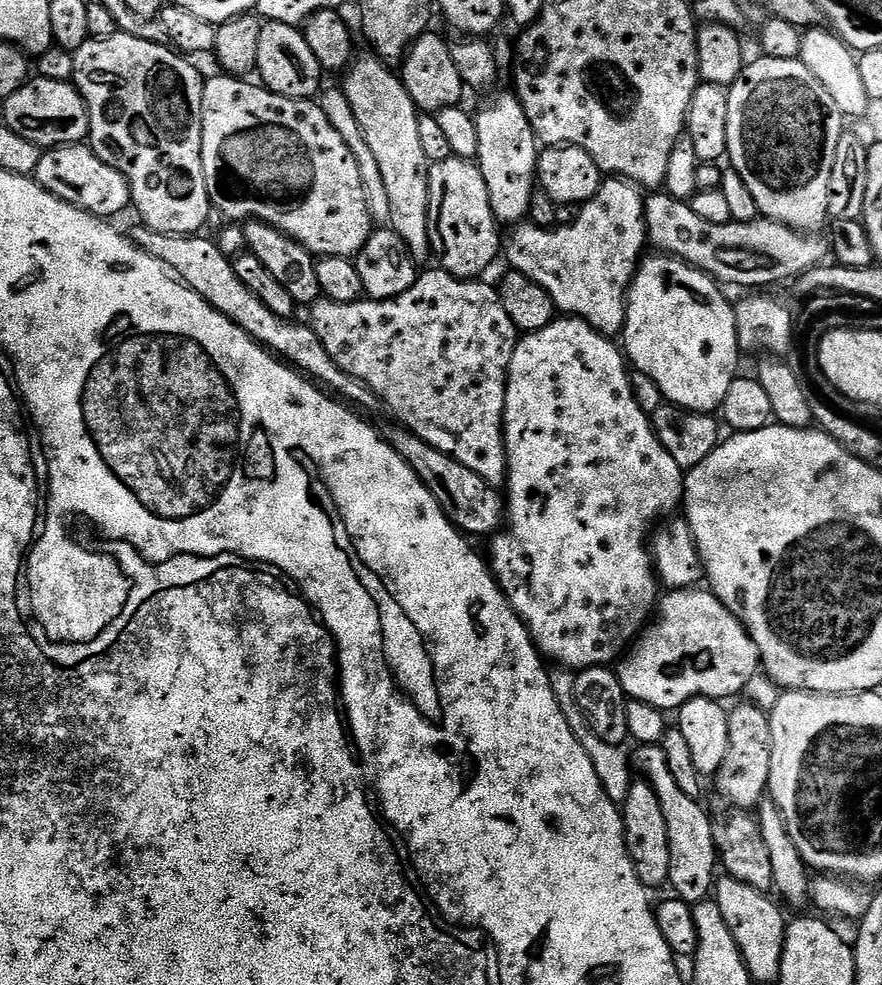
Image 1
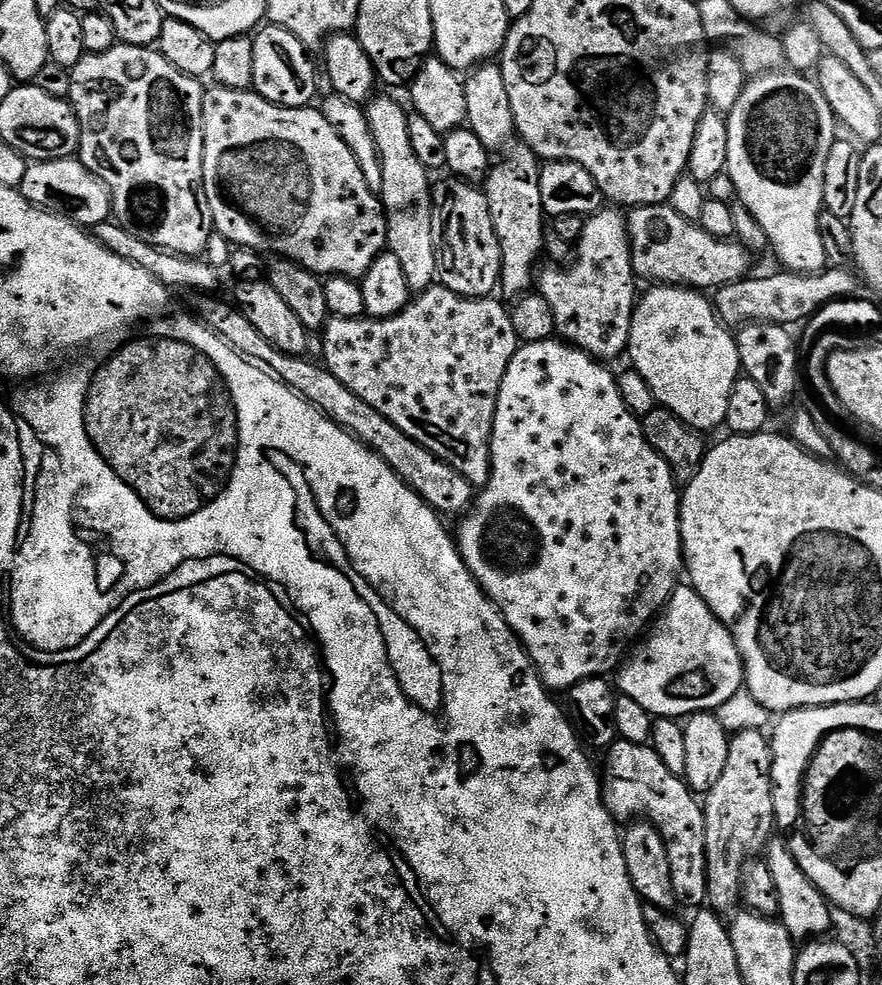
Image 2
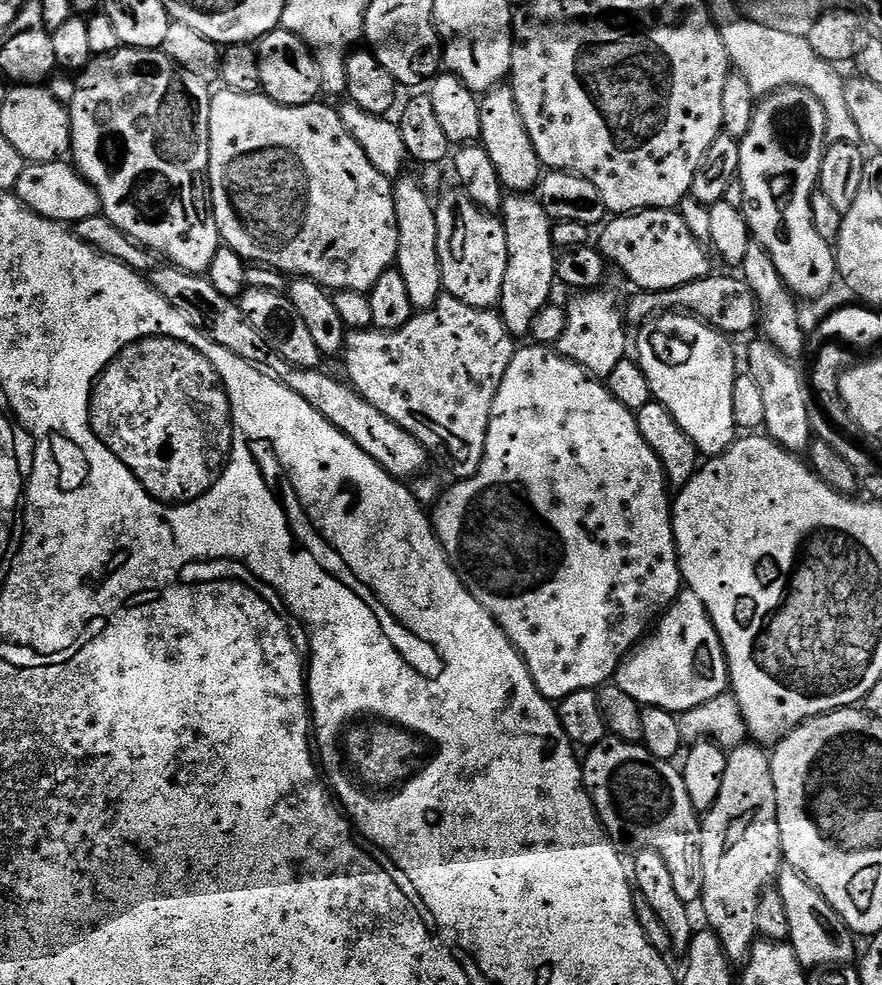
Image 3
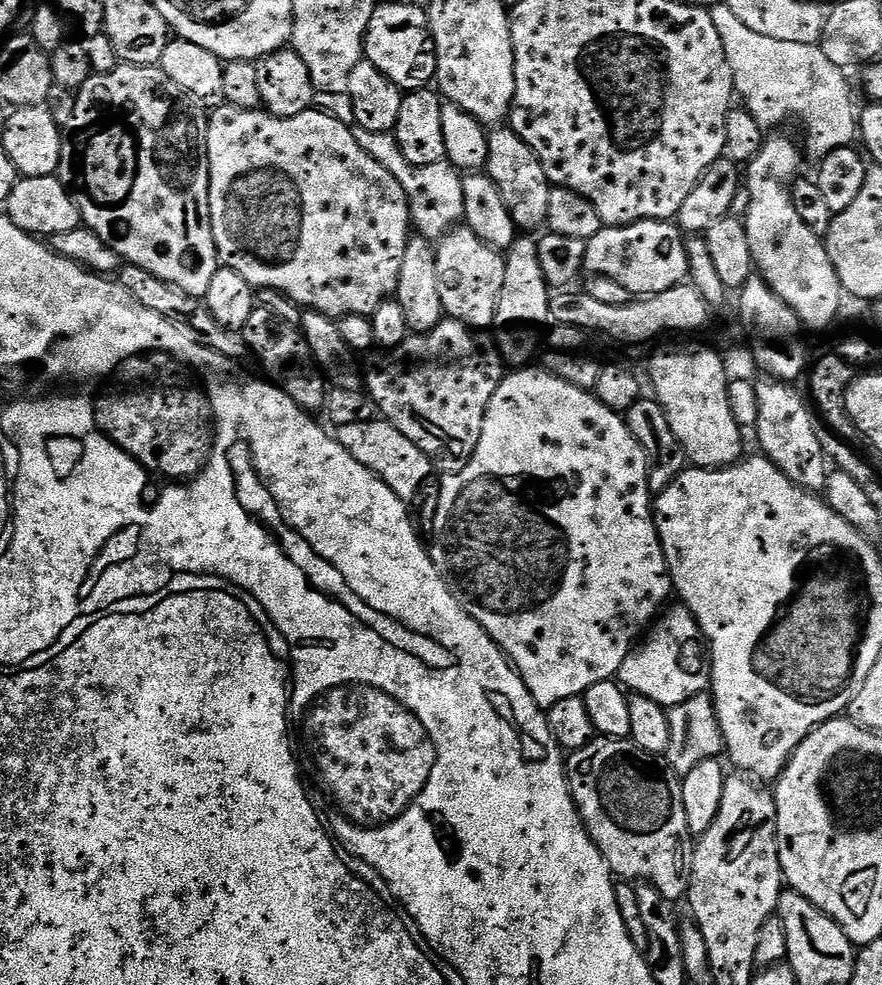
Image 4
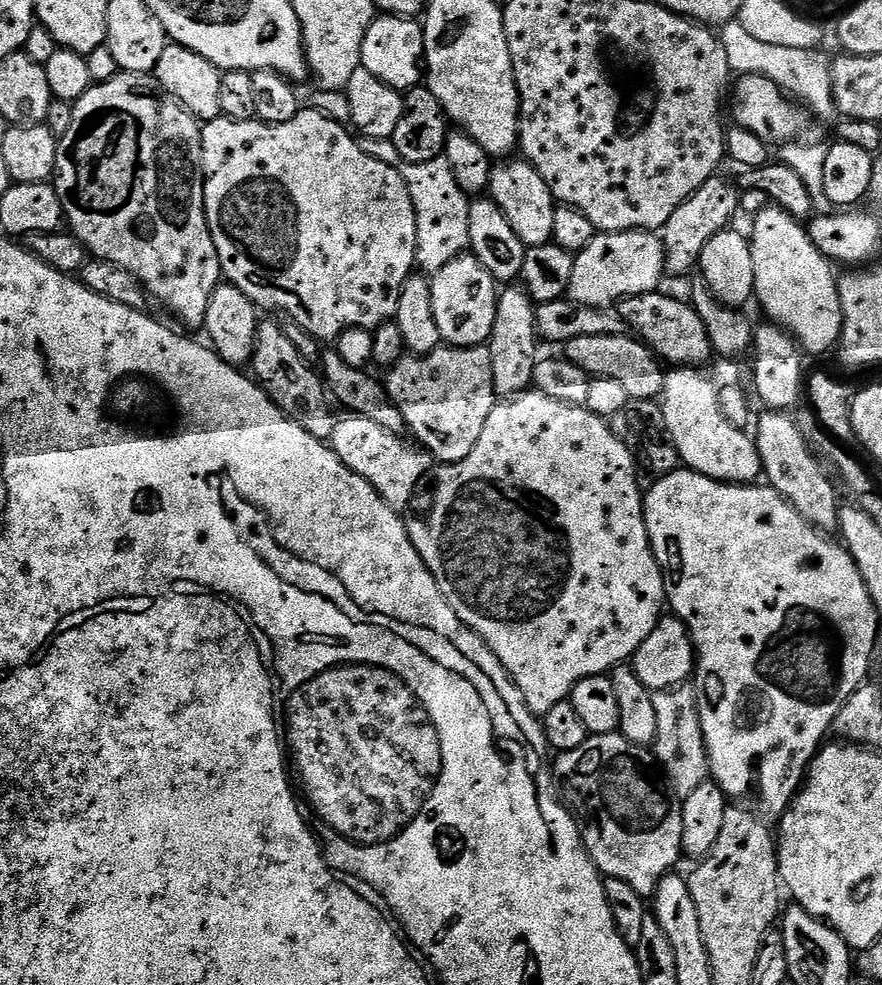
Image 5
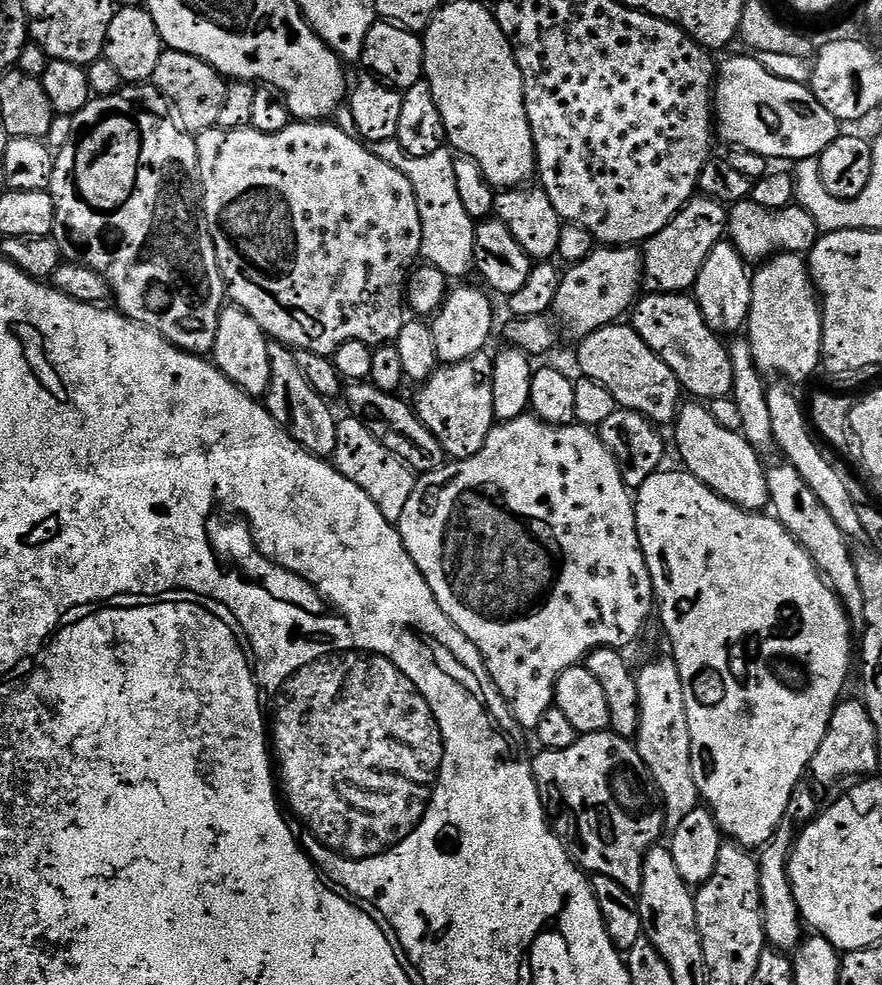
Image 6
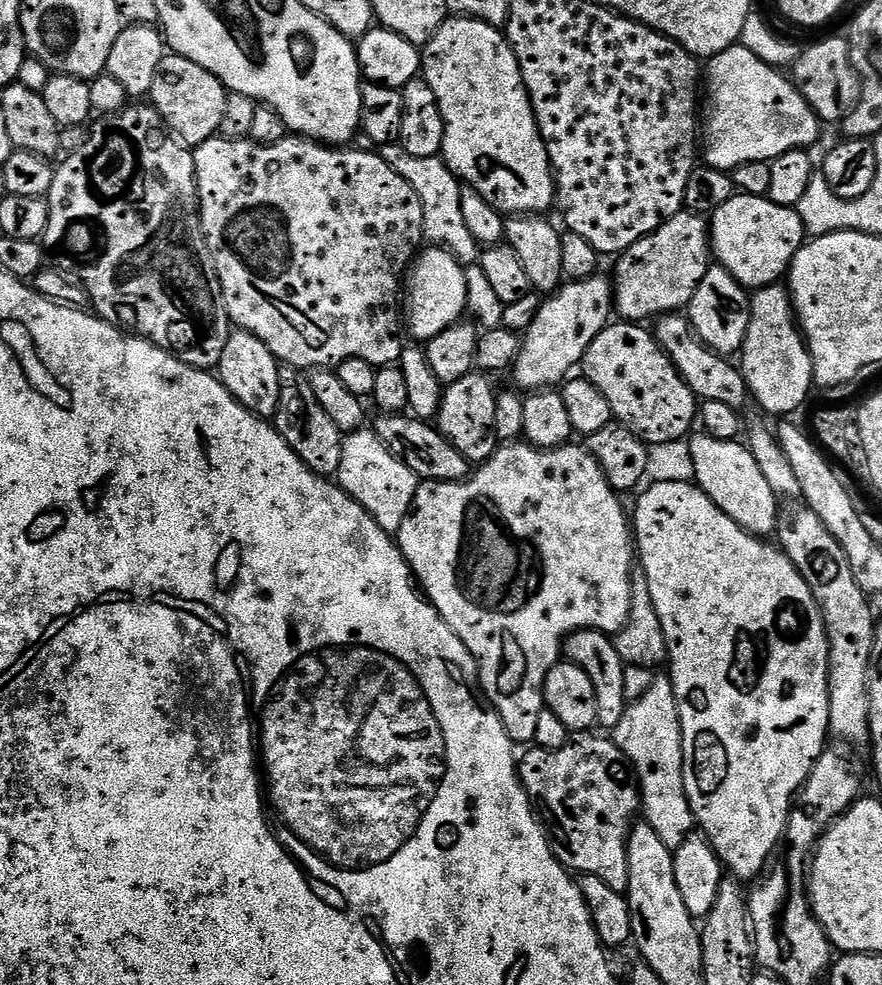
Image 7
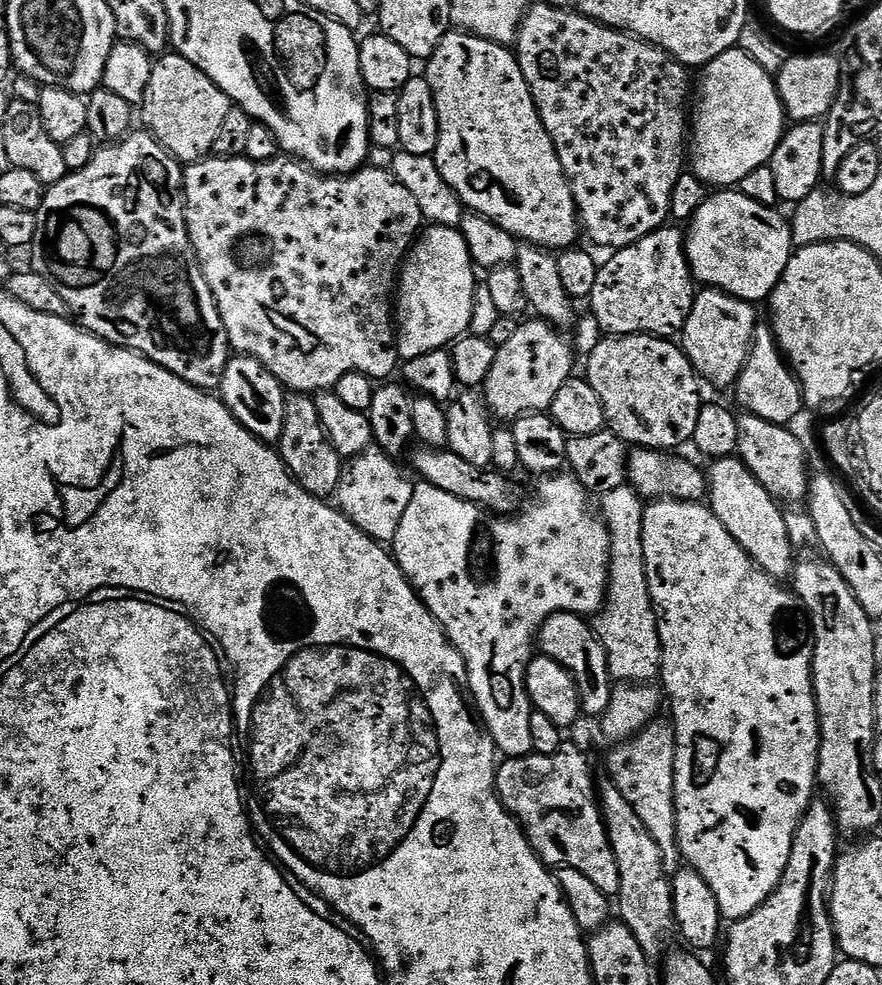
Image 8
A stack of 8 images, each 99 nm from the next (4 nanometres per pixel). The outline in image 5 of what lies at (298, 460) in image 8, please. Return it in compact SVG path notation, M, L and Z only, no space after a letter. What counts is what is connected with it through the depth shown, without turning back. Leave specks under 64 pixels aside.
M264 319L256 325L256 345L252 351L250 368L255 379L265 394L276 403L278 410L282 410L282 414L298 422L298 426L302 426L306 434L314 434L314 438L328 442L334 432L338 416L332 413L333 405L330 403L330 396L321 373L306 358L302 358L297 347L286 338L284 324L279 319Z

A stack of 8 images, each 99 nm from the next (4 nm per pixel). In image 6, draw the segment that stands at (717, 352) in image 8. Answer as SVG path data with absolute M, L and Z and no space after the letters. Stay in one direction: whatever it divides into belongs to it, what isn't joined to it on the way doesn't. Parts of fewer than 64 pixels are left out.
M721 242L714 246L714 250L710 250L710 258L706 258L696 279L694 289L696 302L710 330L721 338L735 337L739 333L736 331L739 328L741 331L747 325L752 301L752 276L748 268L749 265L740 257L731 242Z

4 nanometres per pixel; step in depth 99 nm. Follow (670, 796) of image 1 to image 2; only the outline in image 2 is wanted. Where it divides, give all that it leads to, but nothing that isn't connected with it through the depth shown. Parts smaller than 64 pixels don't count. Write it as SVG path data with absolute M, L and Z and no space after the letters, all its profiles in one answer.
M617 739L616 743L607 749L605 756L608 757L604 760L604 772L602 768L602 795L606 810L617 822L632 822L637 818L643 818L657 828L670 854L670 870L674 878L676 900L692 908L691 910L699 909L705 903L708 894L708 863L704 841L706 818L701 801L681 777L666 770L666 762L662 762L662 758L658 758L658 754L648 744L635 744L629 740Z

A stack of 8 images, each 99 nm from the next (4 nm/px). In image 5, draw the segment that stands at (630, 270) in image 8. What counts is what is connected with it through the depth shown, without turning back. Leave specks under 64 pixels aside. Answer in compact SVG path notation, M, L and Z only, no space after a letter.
M723 175L711 176L695 194L670 218L670 222L662 230L662 239L666 249L666 268L669 273L684 276L691 268L695 269L700 263L702 250L706 250L706 242L714 238L714 234L725 231L732 220L732 215L737 215L740 207L740 192L732 189L728 180L723 180Z

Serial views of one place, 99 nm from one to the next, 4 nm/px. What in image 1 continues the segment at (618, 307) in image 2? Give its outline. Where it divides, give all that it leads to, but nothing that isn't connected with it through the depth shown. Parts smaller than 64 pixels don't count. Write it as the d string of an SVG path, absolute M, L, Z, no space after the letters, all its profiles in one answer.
M608 178L601 183L598 194L591 200L590 203L583 205L580 208L580 217L578 222L573 224L566 224L563 226L557 226L551 228L540 228L536 224L531 222L524 222L515 229L516 232L512 237L507 237L506 240L506 256L508 252L508 260L510 263L511 271L521 272L526 274L526 278L530 278L534 282L538 282L538 286L542 286L542 290L546 290L546 294L550 294L550 298L556 303L557 309L565 317L575 318L578 320L584 320L588 325L591 326L596 332L600 332L603 336L609 338L616 338L621 335L624 331L624 323L628 317L628 290L632 287L632 279L636 277L636 270L640 267L640 261L645 255L646 245L649 243L648 239L648 227L644 224L644 202L646 196L643 191L637 185L633 184L631 180L625 180L623 178Z

